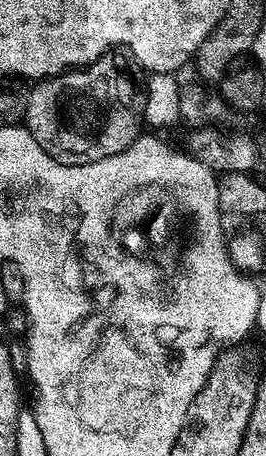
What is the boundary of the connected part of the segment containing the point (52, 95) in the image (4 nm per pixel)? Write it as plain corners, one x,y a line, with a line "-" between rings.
108,51
90,65
69,69
55,77
44,77
30,86
25,127
57,163
93,163
117,155
139,140
139,128
145,125
145,93
141,81
131,74
130,64
132,62
122,52

